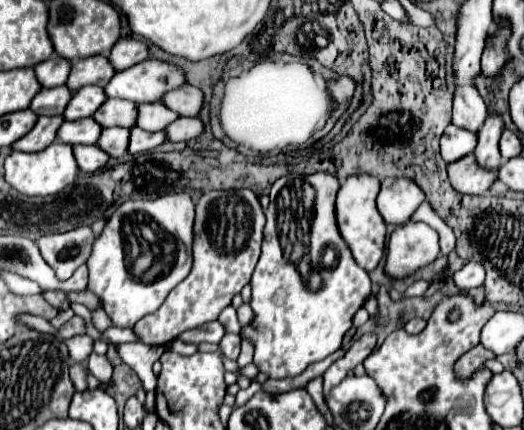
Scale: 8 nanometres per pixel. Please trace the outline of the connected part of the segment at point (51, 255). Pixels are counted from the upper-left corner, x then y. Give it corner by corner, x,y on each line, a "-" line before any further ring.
78,227
74,231
46,235
38,239
38,249
60,281
66,281
82,263
86,263
94,243
90,227

